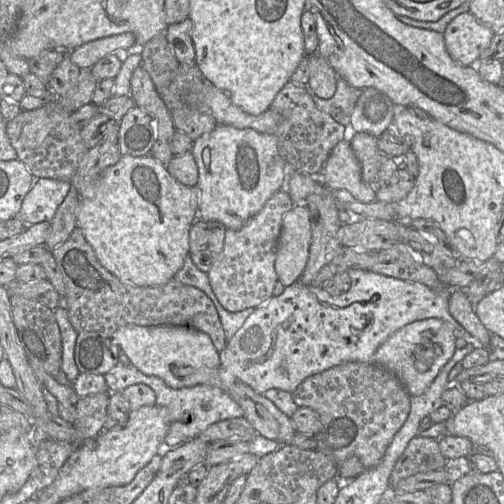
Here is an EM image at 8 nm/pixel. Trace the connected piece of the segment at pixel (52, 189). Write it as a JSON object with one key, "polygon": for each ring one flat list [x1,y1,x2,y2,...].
{"polygon":[[33,177,32,187,14,218,30,225,51,222,69,189,68,182]]}

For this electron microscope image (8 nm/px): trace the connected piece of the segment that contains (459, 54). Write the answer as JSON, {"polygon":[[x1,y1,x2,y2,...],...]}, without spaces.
{"polygon":[[469,11,456,16,443,32,448,54,463,66,480,58,481,53,489,47,495,33,481,23]]}

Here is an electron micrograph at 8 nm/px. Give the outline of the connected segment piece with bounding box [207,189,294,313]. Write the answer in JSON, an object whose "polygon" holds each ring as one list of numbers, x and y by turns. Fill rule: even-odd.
{"polygon":[[281,189,239,230,226,229,223,249,207,274,215,296,228,312,257,309,273,297,273,289,278,281,275,271,276,249,283,218,293,207,289,194]]}

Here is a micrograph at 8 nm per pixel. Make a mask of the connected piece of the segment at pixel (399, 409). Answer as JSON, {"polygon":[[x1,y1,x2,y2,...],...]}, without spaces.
{"polygon":[[347,362,311,376,298,386,292,397,298,407,310,408,319,416,322,429,314,436,316,450,330,457,338,467,347,458,356,456,365,470,380,463,394,436,406,422,411,408,411,396,399,378,374,363]]}

